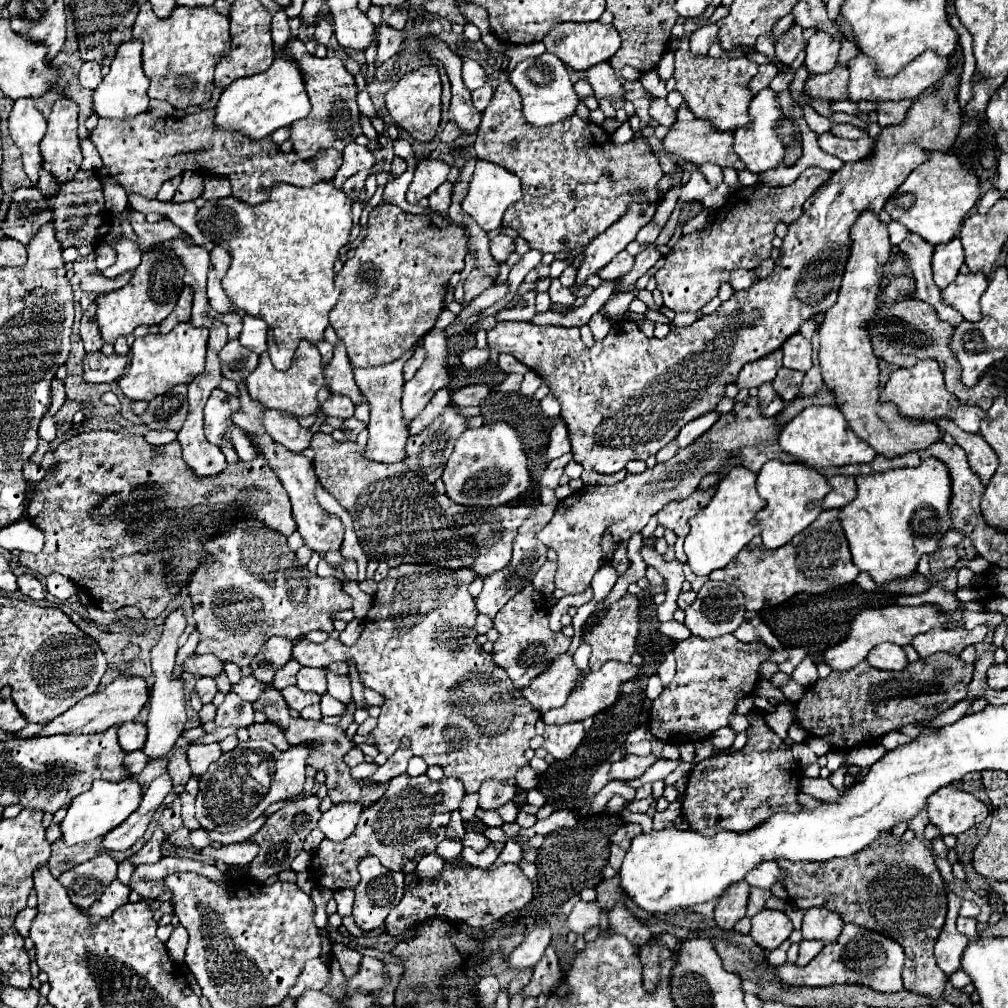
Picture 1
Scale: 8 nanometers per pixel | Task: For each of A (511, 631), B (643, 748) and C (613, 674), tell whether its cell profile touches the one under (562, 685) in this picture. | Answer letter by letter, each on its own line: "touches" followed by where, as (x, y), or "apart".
A: touches (552, 660)
B: apart
C: touches (566, 698)

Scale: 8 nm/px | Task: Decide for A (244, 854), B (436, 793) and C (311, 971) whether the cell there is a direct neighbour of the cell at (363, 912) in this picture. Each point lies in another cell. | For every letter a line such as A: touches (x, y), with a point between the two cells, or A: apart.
A: apart
B: touches (380, 863)
C: apart

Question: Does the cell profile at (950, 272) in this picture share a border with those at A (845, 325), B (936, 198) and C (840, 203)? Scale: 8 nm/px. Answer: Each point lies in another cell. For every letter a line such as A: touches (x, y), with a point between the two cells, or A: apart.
A: apart
B: touches (947, 241)
C: apart

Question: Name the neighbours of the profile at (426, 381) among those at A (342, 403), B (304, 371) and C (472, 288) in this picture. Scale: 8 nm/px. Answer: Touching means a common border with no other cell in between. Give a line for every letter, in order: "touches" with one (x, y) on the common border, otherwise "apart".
A: apart
B: apart
C: apart

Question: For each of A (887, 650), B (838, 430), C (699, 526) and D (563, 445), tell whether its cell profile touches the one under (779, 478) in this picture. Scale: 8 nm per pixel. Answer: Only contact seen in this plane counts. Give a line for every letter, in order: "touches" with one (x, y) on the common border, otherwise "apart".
A: apart
B: touches (807, 465)
C: touches (759, 509)
D: apart

